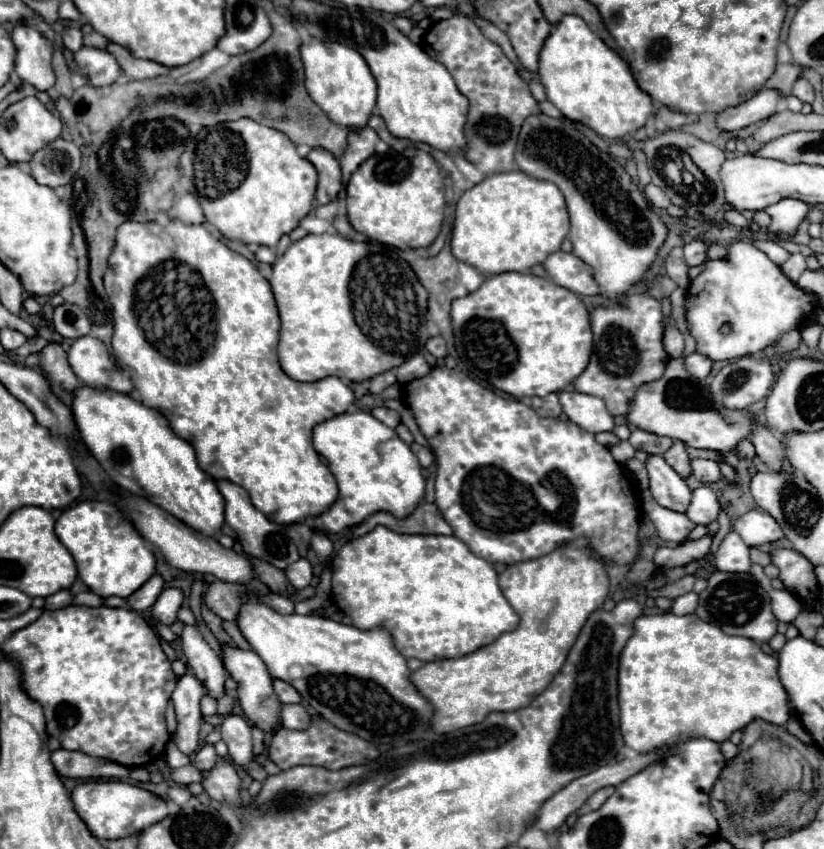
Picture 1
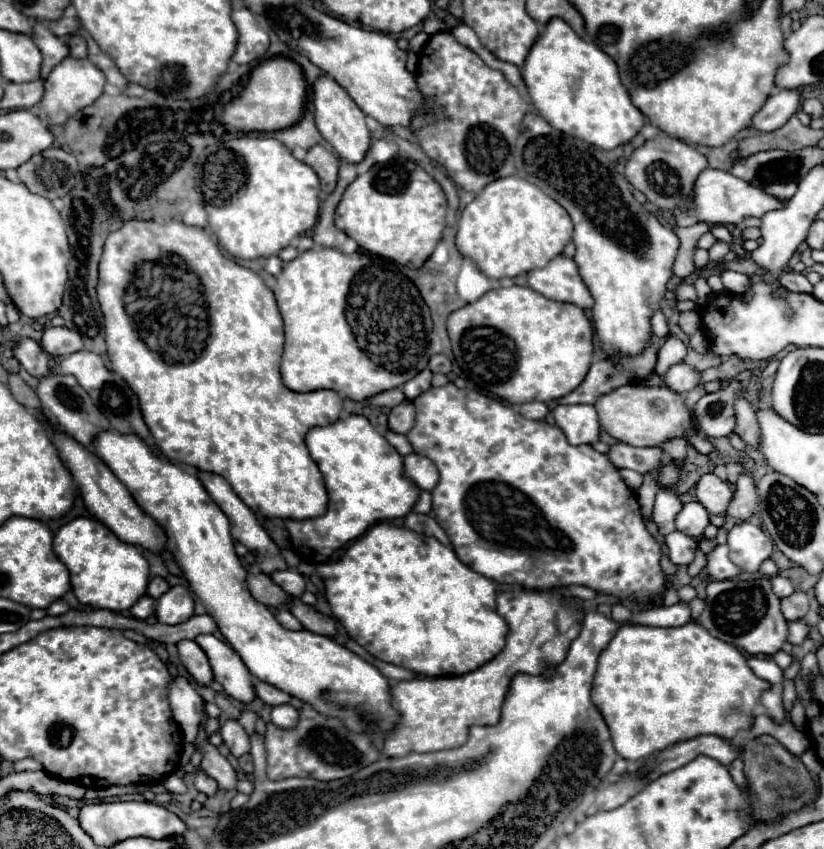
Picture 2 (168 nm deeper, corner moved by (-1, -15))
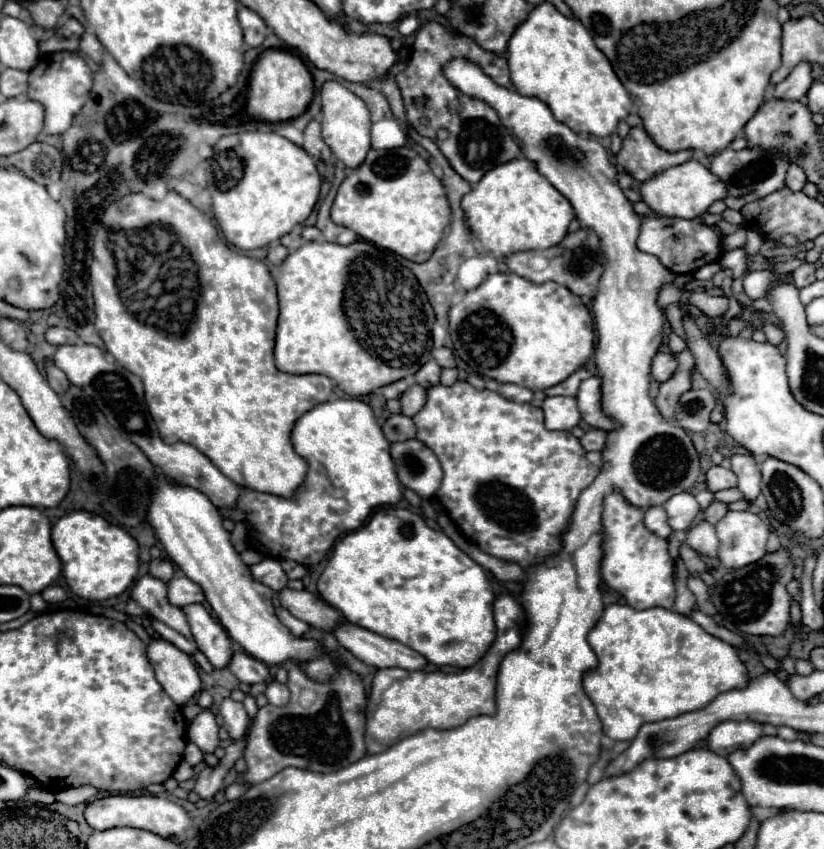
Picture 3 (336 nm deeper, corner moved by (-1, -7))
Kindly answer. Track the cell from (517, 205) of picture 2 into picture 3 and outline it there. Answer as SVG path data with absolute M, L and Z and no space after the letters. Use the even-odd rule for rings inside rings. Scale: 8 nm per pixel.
M526 158L510 160L486 172L486 176L478 184L474 184L472 190L462 198L462 210L464 210L466 226L476 234L484 250L490 256L500 260L516 252L542 250L542 248L552 248L554 244L560 244L568 232L568 224L574 220L574 210L570 202L542 174L538 174L534 164L530 164L530 160Z

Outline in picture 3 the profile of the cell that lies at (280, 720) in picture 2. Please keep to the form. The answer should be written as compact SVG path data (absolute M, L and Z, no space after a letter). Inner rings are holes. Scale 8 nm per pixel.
M272 680L272 682L268 682L266 698L268 698L268 702L270 702L272 706L286 706L288 700L290 700L290 692L288 692L288 688L286 688L284 684Z

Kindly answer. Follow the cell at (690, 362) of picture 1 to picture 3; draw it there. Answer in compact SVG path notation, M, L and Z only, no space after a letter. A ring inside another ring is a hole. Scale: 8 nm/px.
M658 352L658 354L654 356L654 360L652 360L652 376L654 376L654 380L658 380L658 382L670 380L670 378L674 376L676 368L678 368L678 362L676 362L676 358L674 358L672 354Z

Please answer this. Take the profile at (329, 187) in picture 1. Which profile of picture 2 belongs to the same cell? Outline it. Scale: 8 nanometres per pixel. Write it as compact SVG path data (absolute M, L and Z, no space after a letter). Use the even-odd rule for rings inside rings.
M314 144L304 160L308 166L314 168L314 172L320 178L320 186L324 194L330 194L336 186L336 178L338 178L338 166L340 160L324 146L324 144Z

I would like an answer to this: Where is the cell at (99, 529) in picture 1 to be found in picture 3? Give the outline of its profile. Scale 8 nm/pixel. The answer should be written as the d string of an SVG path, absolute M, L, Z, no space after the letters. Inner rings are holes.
M76 510L62 516L52 528L52 544L62 560L62 574L74 594L86 600L108 600L126 592L138 576L138 542L120 526L106 522L100 514Z

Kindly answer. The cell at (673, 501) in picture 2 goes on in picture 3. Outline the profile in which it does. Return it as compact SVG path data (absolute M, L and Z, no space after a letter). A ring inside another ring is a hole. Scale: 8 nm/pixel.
M650 506L646 510L646 516L644 516L644 524L650 532L658 534L660 538L668 538L672 534L672 528L668 524L668 516L666 516L666 510L664 506Z

